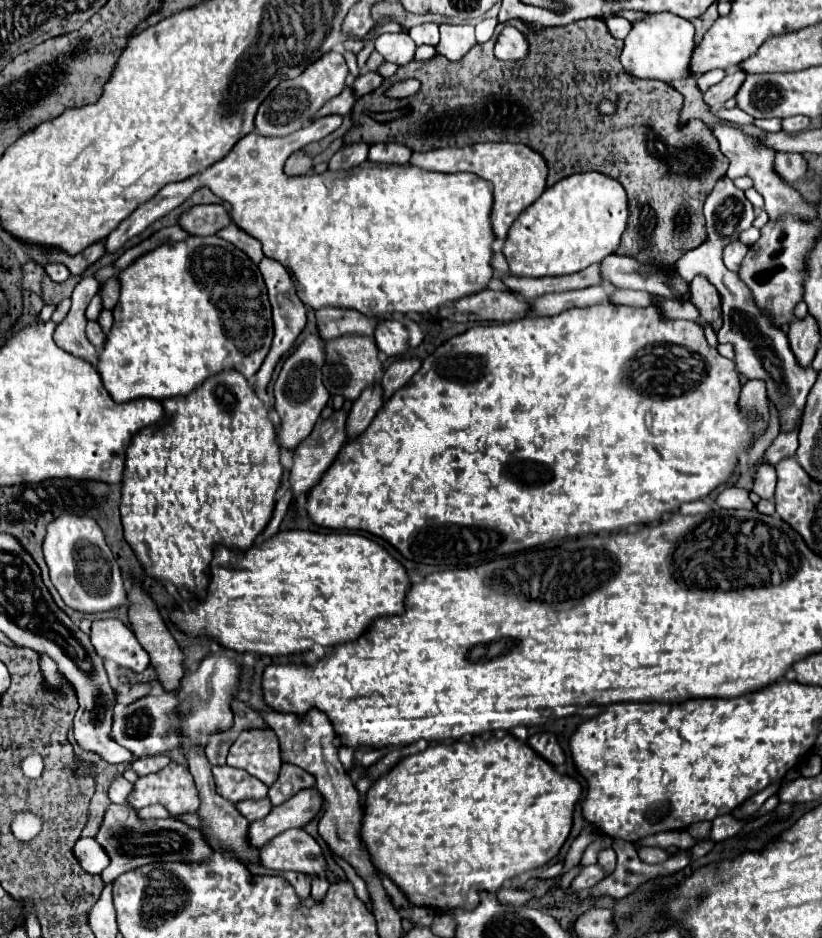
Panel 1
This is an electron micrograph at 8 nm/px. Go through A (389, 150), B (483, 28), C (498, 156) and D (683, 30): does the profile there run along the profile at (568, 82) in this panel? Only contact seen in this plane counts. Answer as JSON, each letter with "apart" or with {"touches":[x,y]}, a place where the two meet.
{"A":{"touches":[391,142]},"B":{"touches":[487,40]},"C":{"touches":[538,154]},"D":{"touches":[634,75]}}

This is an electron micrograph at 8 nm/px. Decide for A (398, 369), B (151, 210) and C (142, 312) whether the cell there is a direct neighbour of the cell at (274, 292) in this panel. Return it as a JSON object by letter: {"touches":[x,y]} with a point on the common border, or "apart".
{"A":"apart","B":{"touches":[282,266]},"C":{"touches":[271,317]}}

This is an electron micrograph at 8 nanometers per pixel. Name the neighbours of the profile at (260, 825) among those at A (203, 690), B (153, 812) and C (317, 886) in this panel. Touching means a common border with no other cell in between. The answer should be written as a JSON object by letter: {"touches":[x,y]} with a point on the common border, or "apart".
{"A":"apart","B":"apart","C":"apart"}

